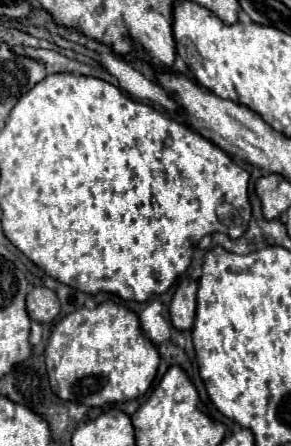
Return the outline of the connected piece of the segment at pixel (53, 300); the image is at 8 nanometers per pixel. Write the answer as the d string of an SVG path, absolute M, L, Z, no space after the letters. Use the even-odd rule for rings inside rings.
M36 287L26 297L26 309L28 309L28 315L32 321L50 323L60 313L60 301L54 291L50 291L46 287Z

